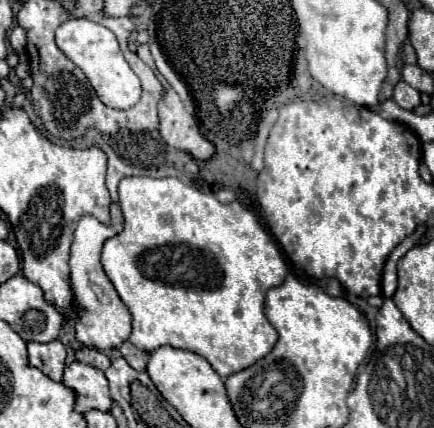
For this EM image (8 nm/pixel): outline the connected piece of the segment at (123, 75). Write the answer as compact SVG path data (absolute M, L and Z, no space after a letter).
M71 19L71 21L65 21L57 29L55 39L57 39L59 49L85 73L85 77L89 79L97 97L107 107L127 109L127 107L133 107L139 101L139 97L141 97L139 77L127 65L115 35L107 27L91 23L87 19Z

